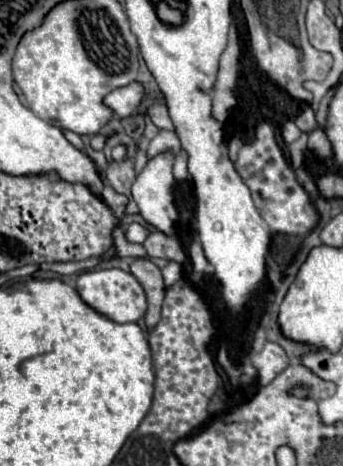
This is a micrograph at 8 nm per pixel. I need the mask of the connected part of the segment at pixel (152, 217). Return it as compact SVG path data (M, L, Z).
M165 150L165 152L159 152L157 156L153 156L143 172L137 176L135 184L133 184L133 198L139 206L139 212L141 216L145 218L147 224L155 226L157 230L165 232L165 234L175 234L175 228L177 228L177 208L175 208L175 200L173 200L173 164L175 164L175 152L173 150Z

